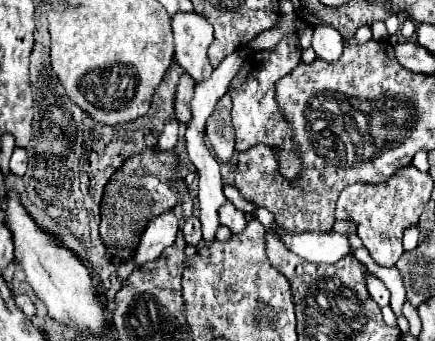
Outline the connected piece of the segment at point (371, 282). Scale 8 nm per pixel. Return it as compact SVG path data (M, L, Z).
M368 273L368 289L370 289L370 297L374 297L374 301L378 305L390 305L390 291L386 289L386 285L374 277L372 273Z

